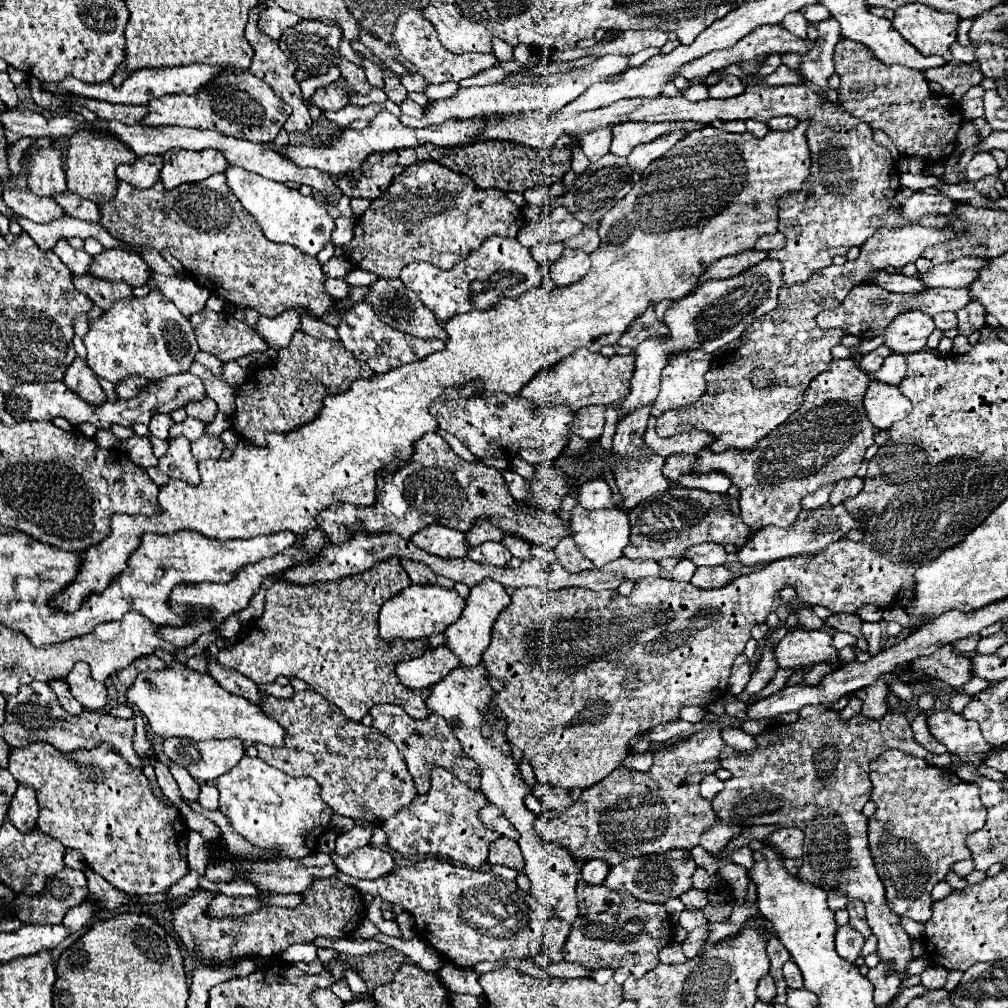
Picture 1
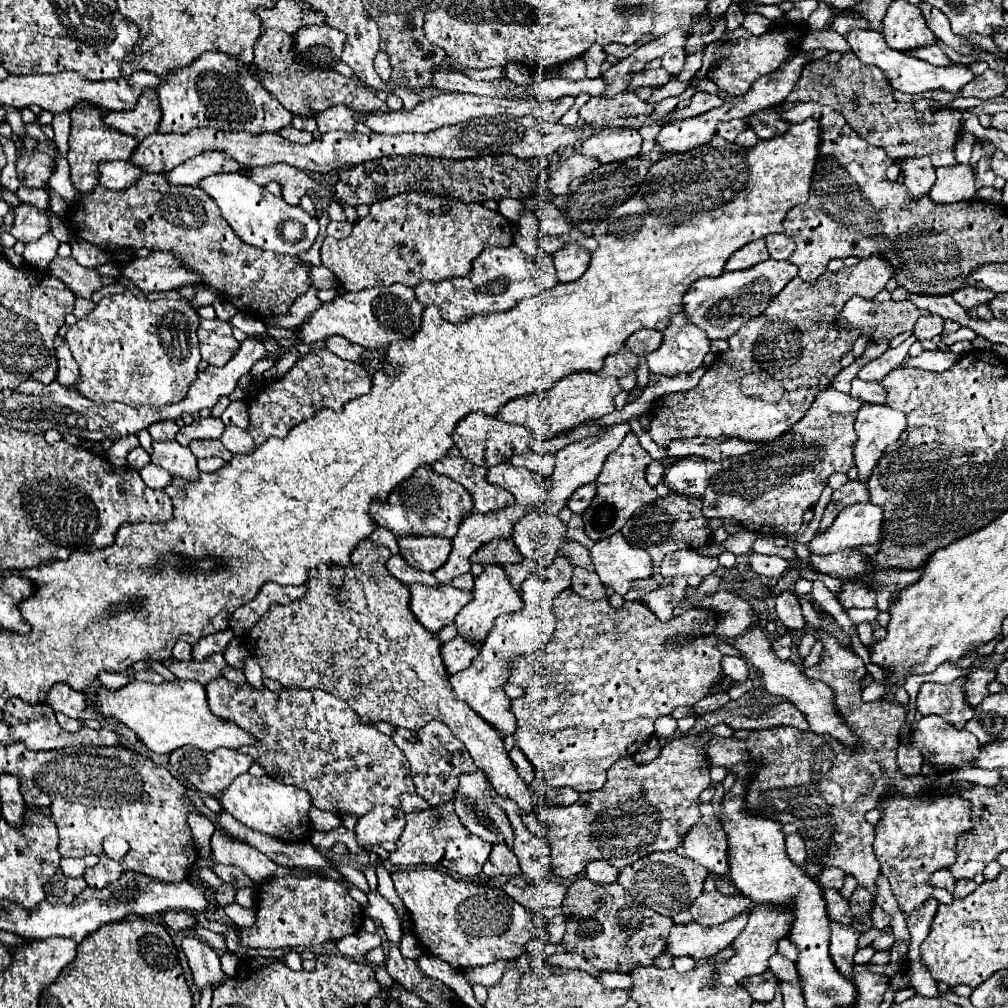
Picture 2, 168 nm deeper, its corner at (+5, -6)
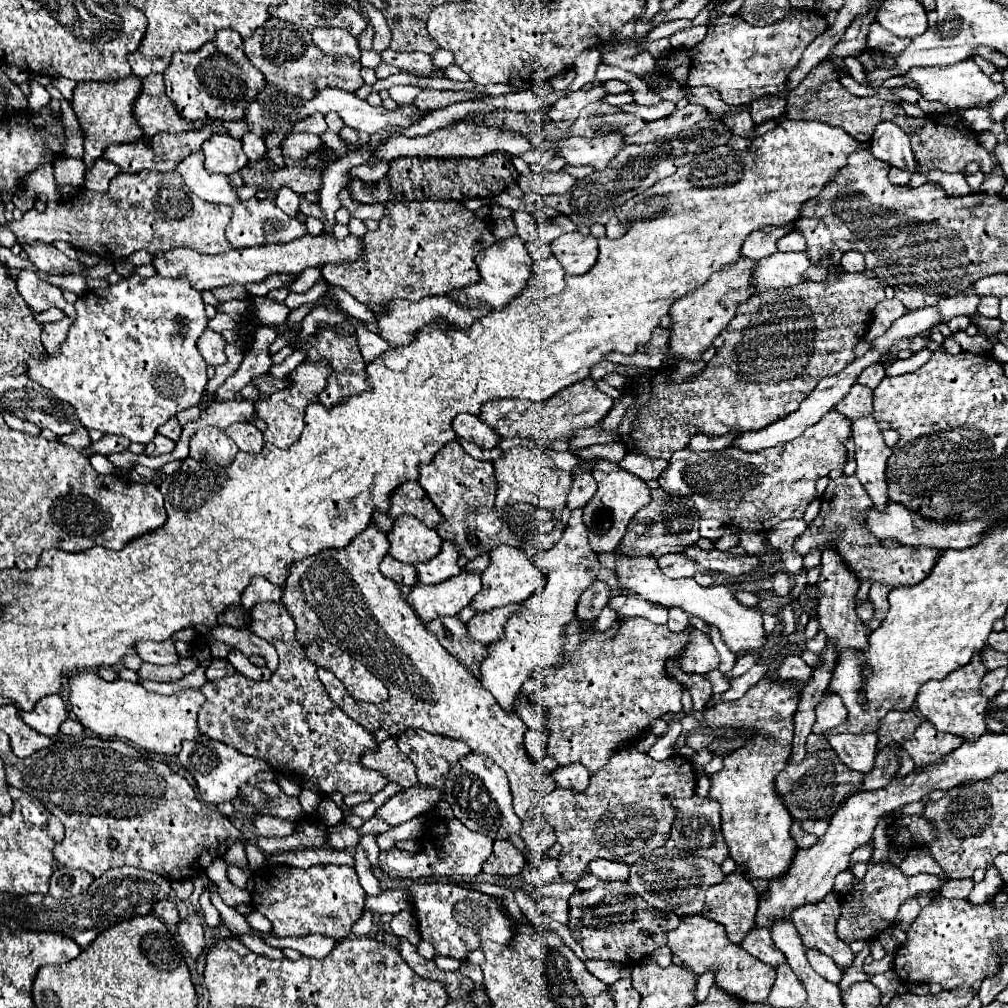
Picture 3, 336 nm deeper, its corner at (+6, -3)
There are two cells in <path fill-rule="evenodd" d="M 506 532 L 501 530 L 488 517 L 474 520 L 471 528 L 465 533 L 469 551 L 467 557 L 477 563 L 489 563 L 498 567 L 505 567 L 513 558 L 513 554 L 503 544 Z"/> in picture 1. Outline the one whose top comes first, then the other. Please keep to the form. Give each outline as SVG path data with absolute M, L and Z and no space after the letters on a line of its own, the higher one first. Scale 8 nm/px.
M480 517L474 520L471 528L465 533L465 540L468 548L476 548L487 541L501 542L506 536L506 532L501 530L494 522L490 522L488 517Z
M487 541L476 548L467 551L467 557L477 563L489 563L498 567L505 567L513 558L513 554L503 542Z

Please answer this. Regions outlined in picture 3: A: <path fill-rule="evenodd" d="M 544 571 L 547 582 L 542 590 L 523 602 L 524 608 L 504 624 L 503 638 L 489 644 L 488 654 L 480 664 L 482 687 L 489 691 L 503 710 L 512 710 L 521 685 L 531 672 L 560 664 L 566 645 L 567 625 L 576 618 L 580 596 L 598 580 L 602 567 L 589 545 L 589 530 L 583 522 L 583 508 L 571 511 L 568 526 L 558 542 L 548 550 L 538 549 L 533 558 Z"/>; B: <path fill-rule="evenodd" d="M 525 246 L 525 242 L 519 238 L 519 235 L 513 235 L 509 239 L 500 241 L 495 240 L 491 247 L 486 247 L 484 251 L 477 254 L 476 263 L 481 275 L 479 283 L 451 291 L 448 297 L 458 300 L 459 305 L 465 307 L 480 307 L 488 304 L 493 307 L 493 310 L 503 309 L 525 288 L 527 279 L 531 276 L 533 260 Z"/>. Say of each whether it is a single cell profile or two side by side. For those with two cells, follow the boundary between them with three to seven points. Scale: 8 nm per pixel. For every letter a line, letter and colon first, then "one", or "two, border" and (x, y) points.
A: one
B: one

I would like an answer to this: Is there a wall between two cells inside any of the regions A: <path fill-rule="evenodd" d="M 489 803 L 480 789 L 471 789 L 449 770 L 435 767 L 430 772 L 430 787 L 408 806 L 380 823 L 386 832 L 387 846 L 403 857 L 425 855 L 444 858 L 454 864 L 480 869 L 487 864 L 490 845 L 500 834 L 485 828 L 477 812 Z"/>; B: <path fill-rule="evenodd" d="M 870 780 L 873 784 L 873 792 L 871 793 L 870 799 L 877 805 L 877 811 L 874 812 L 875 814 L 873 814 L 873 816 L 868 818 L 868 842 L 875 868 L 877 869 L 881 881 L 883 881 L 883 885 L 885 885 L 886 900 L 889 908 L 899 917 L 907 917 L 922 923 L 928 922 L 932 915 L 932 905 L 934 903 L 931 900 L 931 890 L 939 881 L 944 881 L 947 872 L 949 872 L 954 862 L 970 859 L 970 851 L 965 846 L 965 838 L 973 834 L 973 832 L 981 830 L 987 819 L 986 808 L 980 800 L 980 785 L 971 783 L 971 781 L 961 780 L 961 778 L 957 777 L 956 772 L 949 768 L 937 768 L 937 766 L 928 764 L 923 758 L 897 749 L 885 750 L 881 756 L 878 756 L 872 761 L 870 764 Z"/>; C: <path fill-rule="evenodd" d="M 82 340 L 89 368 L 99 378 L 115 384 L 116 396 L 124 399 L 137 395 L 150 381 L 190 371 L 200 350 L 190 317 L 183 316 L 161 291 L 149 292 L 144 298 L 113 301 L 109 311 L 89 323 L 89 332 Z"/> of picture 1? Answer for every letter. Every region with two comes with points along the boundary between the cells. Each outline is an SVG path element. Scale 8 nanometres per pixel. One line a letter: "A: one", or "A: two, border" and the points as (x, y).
A: one
B: one
C: two, border (149, 381), (133, 374), (117, 386)

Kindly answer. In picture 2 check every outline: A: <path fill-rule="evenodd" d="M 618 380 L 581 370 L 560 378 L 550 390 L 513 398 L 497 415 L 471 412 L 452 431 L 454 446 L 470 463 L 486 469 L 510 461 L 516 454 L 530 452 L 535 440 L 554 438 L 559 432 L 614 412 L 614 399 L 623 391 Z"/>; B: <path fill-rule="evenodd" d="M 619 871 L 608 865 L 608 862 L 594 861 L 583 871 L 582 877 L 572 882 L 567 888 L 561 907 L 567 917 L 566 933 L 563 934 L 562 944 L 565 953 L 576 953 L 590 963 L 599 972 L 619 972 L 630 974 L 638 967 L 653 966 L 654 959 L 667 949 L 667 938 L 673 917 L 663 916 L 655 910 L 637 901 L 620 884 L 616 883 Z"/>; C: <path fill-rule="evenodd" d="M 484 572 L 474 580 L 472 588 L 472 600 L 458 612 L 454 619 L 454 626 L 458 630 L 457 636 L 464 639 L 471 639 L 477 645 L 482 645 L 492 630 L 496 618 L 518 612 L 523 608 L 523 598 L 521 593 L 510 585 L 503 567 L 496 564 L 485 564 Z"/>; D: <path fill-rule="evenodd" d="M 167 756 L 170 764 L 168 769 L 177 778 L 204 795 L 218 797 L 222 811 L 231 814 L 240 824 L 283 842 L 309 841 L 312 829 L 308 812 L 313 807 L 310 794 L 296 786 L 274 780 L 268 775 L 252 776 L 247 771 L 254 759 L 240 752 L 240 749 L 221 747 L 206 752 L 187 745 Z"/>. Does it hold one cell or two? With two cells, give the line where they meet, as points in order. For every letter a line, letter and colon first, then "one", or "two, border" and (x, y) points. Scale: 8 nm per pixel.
A: two, border (496, 415), (508, 423), (526, 425), (533, 433), (535, 439)
B: two, border (584, 875), (587, 879), (596, 883), (615, 883)
C: one
D: two, border (246, 771), (240, 773), (219, 797)

